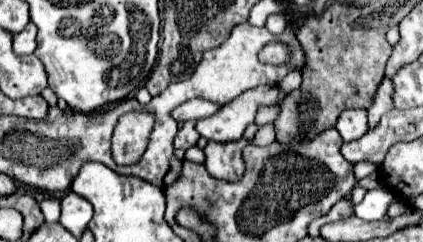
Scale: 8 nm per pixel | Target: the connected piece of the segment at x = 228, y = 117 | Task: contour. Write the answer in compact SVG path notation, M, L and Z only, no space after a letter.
M256 86L246 90L232 102L224 104L216 114L210 118L202 118L196 122L196 130L206 140L214 142L228 142L240 140L244 128L254 122L254 116L260 106L274 106L280 100L278 86Z

